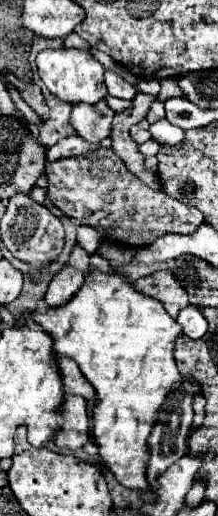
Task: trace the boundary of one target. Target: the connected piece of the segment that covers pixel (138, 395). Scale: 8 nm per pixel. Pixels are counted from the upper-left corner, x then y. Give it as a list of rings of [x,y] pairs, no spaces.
[[[90,268],[90,272],[84,276],[84,284],[66,304],[48,308],[46,314],[32,314],[32,318],[54,338],[54,352],[76,360],[86,380],[96,388],[98,404],[94,408],[94,438],[100,446],[100,456],[106,466],[126,488],[148,488],[146,440],[166,394],[170,392],[172,384],[182,378],[174,360],[176,338],[182,334],[180,324],[170,318],[168,312],[164,312],[164,306],[158,300],[136,292],[124,274],[104,274],[96,268]]]

